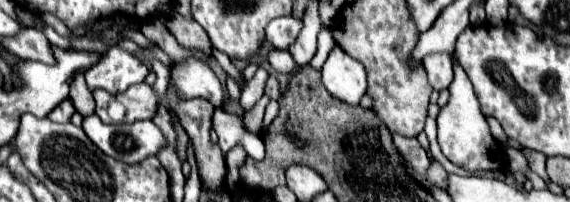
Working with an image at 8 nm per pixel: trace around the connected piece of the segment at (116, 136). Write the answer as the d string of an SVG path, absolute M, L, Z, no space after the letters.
M96 114L86 116L82 128L90 140L108 156L136 164L158 152L164 144L160 128L152 120L138 120L134 124L104 124Z

